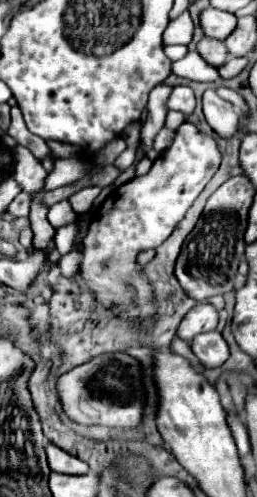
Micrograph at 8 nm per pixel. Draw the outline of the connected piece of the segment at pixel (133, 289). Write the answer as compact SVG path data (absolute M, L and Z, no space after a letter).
M185 121L177 127L171 147L167 147L163 153L159 153L157 161L153 161L149 173L145 173L141 177L133 177L131 181L123 183L103 201L103 205L93 213L89 231L83 239L85 251L83 251L83 263L81 263L83 277L89 281L89 285L95 291L99 301L117 305L123 311L123 317L129 317L129 319L141 317L143 323L151 323L149 317L153 313L153 293L151 293L149 281L141 275L141 271L135 265L135 255L141 249L159 247L173 233L173 229L185 217L187 209L199 197L203 187L217 173L219 165L221 165L221 151L217 147L215 139L211 135L201 133L199 127L195 127L193 123Z

